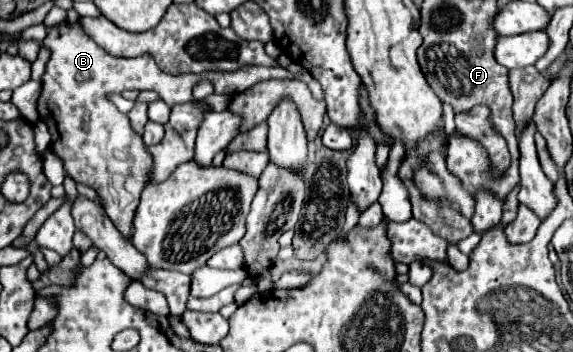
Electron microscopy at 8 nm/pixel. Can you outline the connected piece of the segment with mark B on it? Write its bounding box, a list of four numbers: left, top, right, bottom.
[38,22,324,240]

